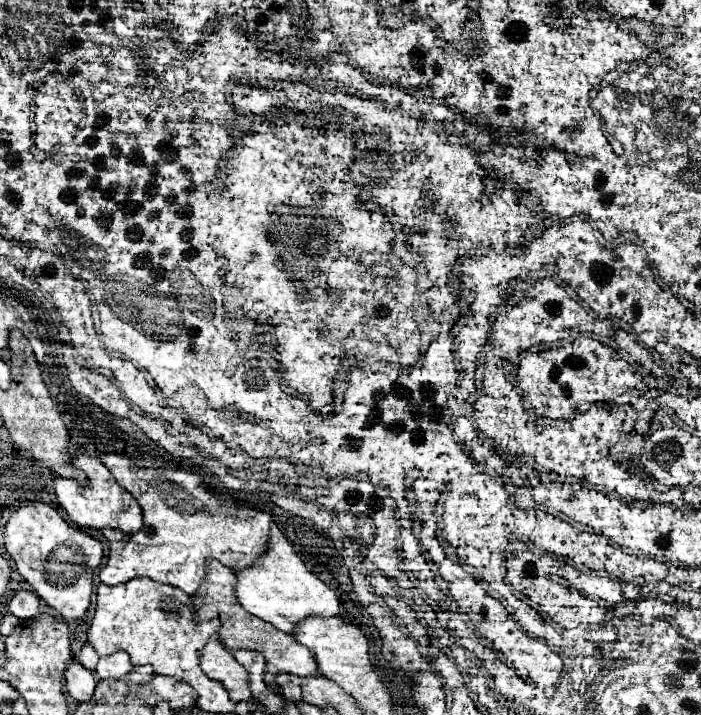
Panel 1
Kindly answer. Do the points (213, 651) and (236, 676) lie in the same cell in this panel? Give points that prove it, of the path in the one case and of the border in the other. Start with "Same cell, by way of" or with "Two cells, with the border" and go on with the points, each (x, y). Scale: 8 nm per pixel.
Same cell, by way of (228, 661)

